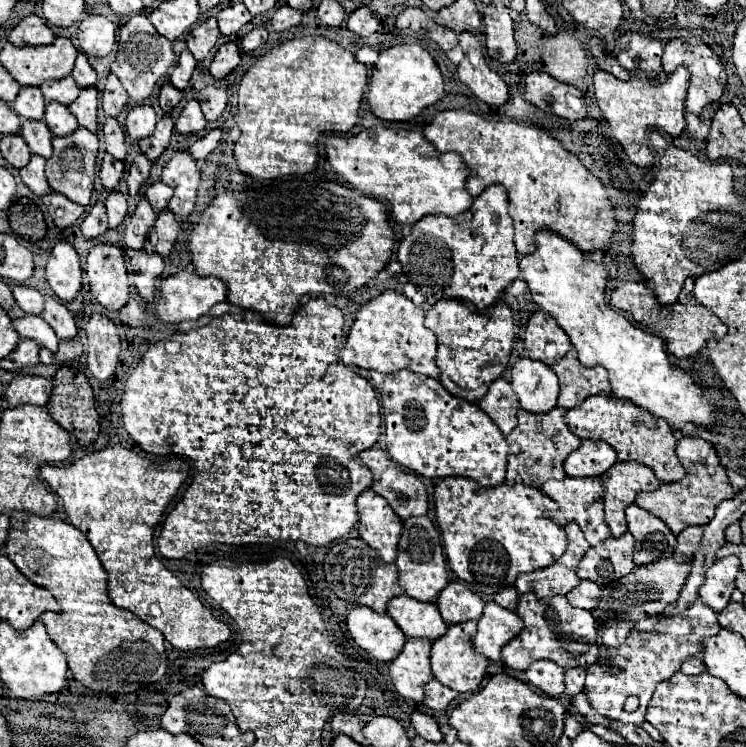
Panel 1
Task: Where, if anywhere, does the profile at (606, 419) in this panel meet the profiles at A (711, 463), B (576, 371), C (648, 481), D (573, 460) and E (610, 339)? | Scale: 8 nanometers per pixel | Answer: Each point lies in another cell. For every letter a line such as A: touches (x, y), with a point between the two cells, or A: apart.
A: touches (681, 465)
B: touches (587, 396)
C: touches (645, 465)
D: touches (606, 442)
E: touches (644, 407)

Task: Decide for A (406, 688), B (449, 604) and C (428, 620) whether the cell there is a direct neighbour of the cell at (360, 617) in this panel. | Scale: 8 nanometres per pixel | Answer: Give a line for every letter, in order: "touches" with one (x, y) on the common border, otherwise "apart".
A: touches (400, 651)
B: apart
C: touches (396, 624)

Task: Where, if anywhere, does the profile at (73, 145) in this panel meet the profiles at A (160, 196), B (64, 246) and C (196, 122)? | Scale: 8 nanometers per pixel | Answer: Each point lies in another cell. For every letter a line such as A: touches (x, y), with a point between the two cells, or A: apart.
A: apart
B: apart
C: apart

